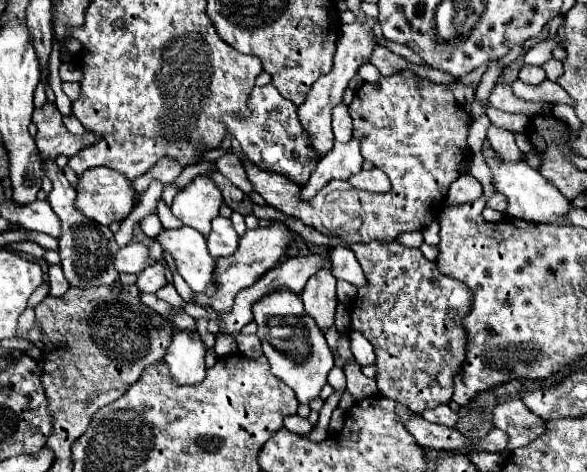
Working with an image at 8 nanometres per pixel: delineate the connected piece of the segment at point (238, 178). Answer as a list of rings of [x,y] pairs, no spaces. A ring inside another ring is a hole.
[[[235,152],[223,154],[223,156],[217,158],[213,164],[215,164],[215,168],[217,168],[223,176],[227,176],[227,178],[229,178],[237,188],[241,188],[245,194],[249,194],[249,192],[253,190],[251,182],[247,180],[245,168],[243,168],[243,164],[241,164],[241,160],[237,158]]]

